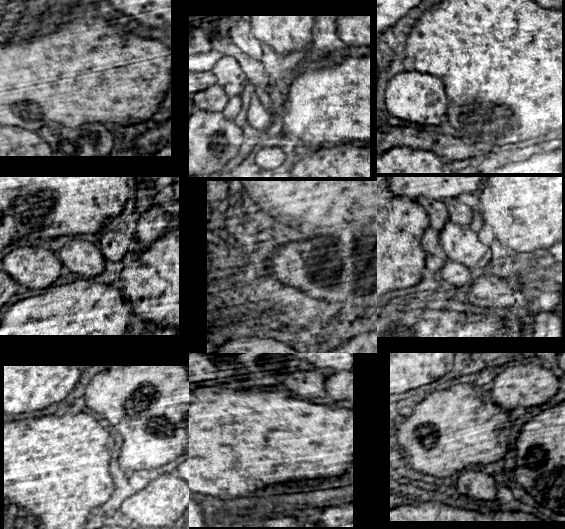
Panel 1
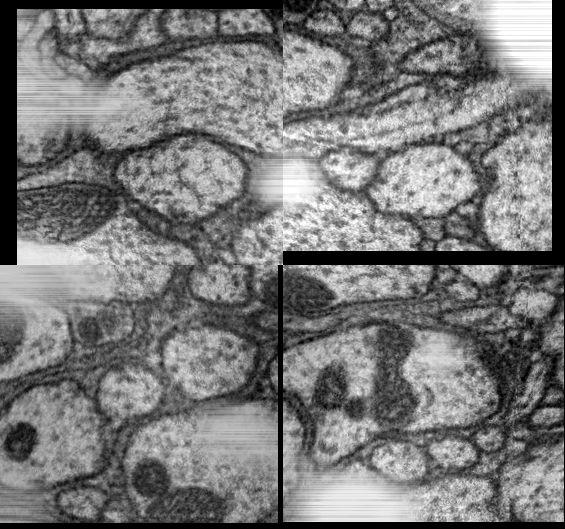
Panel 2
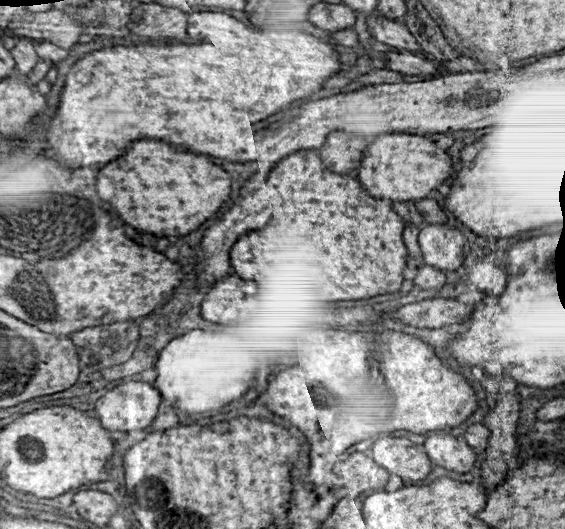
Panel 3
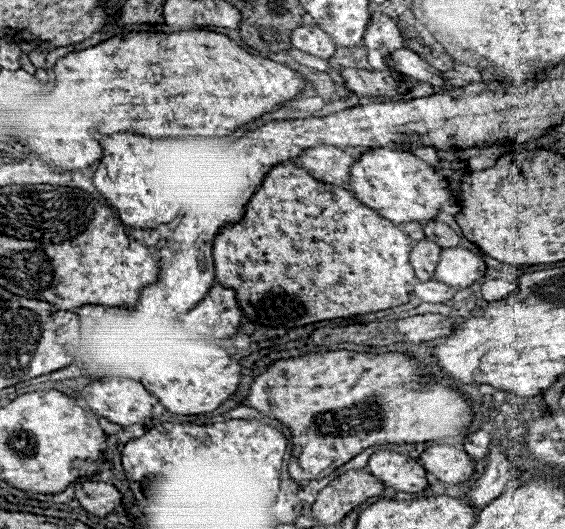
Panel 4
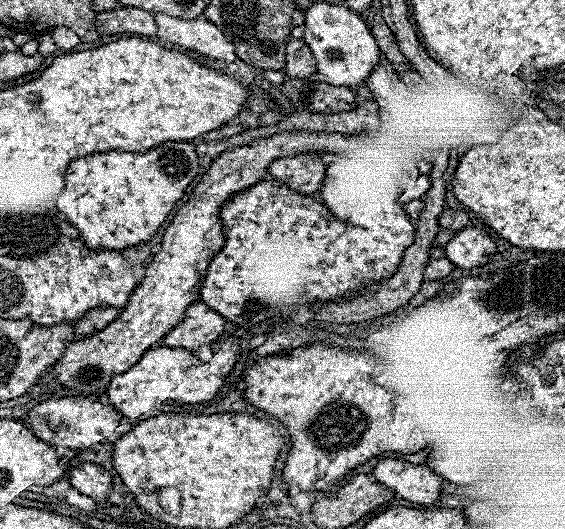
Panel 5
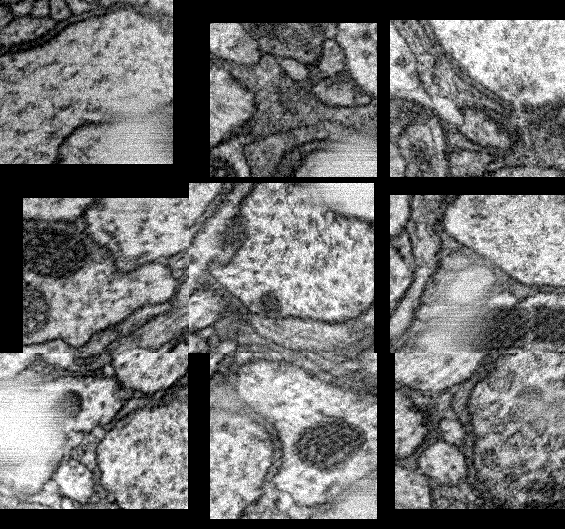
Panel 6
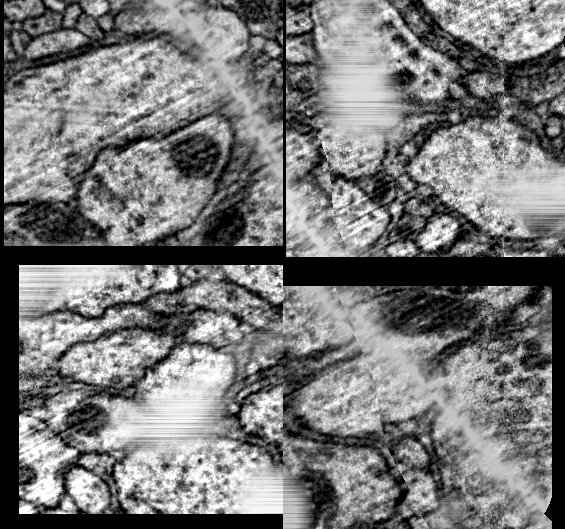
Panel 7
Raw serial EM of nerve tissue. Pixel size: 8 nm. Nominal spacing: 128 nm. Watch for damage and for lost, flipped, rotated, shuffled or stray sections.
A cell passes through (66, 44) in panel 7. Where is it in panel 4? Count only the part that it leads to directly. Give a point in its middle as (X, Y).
(10, 87)

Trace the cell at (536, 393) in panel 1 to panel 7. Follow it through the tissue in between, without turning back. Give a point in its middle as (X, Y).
(92, 422)

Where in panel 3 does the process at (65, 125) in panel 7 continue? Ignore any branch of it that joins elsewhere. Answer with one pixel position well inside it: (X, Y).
(222, 100)

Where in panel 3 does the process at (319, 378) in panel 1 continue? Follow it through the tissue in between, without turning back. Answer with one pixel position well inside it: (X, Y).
(332, 17)

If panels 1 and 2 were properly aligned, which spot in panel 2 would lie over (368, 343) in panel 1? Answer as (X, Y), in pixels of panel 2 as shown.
(535, 139)

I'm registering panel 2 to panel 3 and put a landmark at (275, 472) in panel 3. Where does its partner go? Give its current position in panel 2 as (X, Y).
(271, 457)

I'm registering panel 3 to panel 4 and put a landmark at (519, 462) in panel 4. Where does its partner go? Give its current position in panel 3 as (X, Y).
(515, 458)

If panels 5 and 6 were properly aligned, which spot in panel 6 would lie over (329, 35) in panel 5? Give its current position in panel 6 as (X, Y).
(361, 30)

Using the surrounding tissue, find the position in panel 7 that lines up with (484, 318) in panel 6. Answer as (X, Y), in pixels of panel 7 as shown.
(442, 296)

